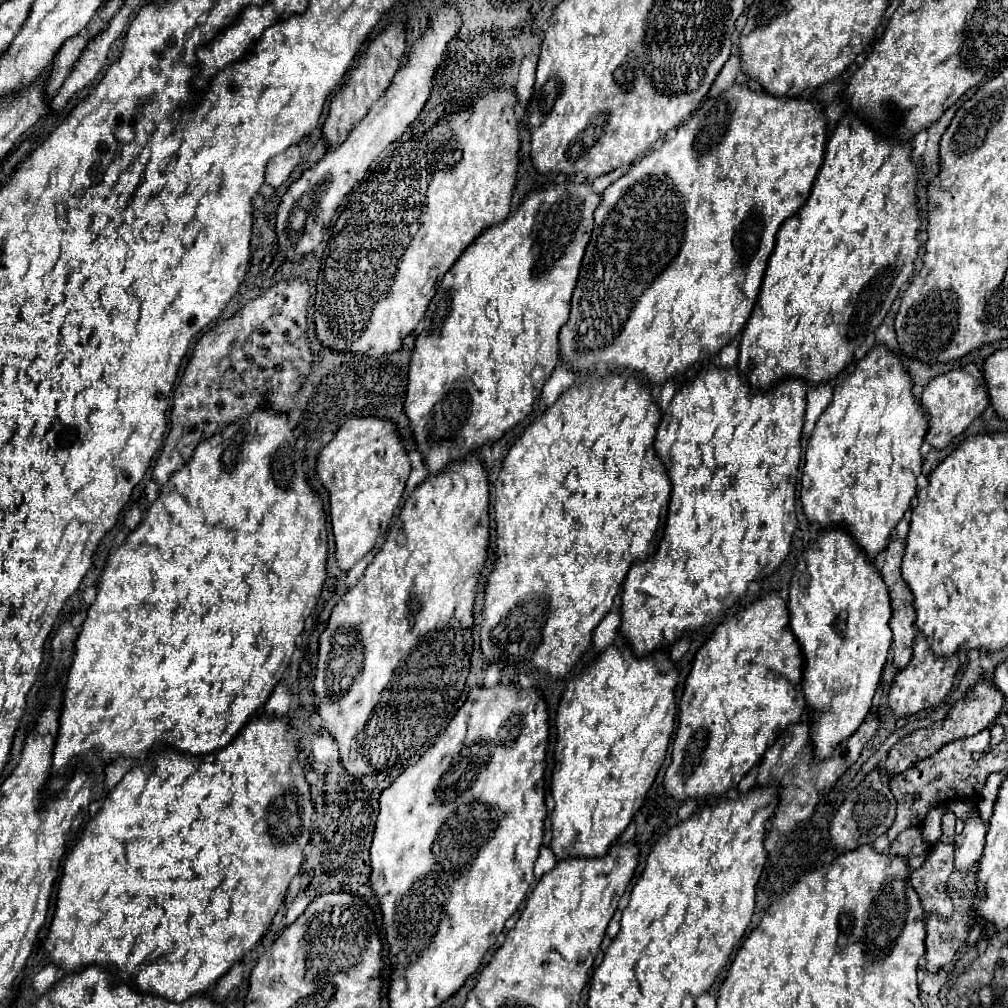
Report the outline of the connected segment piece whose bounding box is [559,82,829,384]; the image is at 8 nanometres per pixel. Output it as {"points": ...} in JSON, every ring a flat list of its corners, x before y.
{"points":[[751,82,745,84,733,84,729,90,713,96,703,98,699,112,695,114,687,124,681,124,677,134,669,140,665,140,659,148,645,154,639,162,633,162,629,172,613,182,603,192,603,202,595,210,595,226,591,232,591,242,587,246,581,274,577,288,573,292,571,300,571,316,567,324,561,328,559,344,561,344,561,360,569,362,579,374,593,372,597,362,611,362,619,370,629,370,633,374,639,374,643,380,661,384,667,380,683,378,689,368,693,368,695,362,709,362,725,344,735,340,757,300,763,274,767,268,767,260,775,246,775,234,779,226,793,216,809,198,811,186,815,182,815,176,823,164,825,156,825,142,827,142,827,120,823,114,823,106,817,100,807,98,787,98,787,96,773,96,765,90,759,90]]}

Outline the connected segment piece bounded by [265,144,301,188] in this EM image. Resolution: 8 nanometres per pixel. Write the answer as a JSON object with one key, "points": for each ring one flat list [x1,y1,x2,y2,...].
{"points":[[291,146,287,148,285,152,273,156,273,160,269,160,269,164,265,166,265,182,273,188,279,188,287,178,289,174,297,168,299,164,299,146]]}

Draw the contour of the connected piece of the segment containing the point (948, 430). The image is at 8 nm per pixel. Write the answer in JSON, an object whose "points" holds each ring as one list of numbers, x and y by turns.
{"points":[[969,364,969,370,961,368,961,370,951,370,935,376,923,390,921,406,929,414,929,432,925,440,933,448,943,450,989,406,989,392,987,392,987,382,983,378,983,372,975,364]]}

